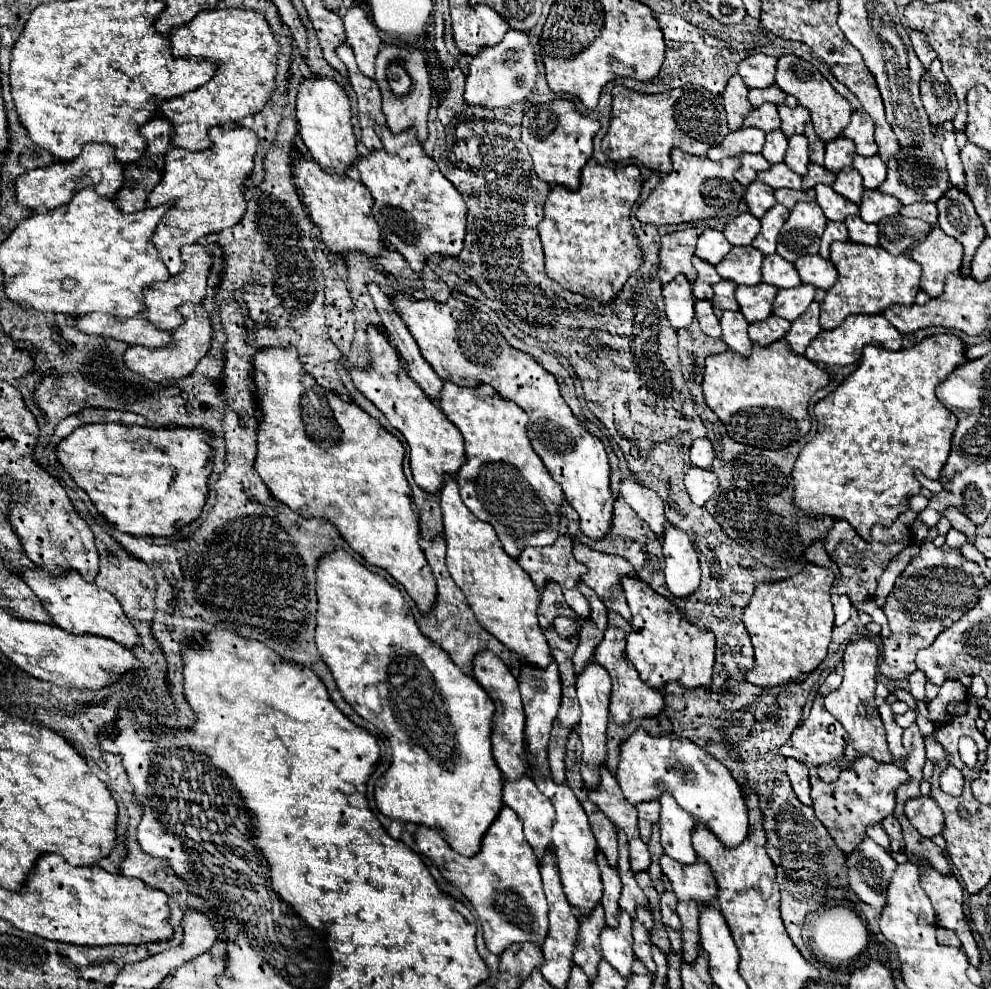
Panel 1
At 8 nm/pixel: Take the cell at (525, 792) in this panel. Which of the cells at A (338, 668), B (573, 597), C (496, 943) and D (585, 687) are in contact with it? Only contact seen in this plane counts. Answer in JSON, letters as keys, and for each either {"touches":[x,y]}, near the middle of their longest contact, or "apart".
{"A":{"touches":[502,793]},"B":"apart","C":{"touches":[523,831]},"D":"apart"}

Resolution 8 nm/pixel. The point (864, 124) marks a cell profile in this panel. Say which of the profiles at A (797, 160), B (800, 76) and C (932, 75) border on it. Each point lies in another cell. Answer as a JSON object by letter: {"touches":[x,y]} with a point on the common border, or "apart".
{"A":"apart","B":{"touches":[847,123]},"C":"apart"}

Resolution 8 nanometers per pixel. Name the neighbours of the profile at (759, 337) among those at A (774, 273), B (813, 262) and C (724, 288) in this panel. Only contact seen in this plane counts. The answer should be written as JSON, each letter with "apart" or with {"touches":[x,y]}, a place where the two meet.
{"A":"apart","B":"apart","C":"apart"}

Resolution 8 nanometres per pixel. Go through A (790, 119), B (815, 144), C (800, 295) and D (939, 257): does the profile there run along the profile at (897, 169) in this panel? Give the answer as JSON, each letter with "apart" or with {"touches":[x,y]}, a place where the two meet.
{"A":"apart","B":"apart","C":"apart","D":"apart"}

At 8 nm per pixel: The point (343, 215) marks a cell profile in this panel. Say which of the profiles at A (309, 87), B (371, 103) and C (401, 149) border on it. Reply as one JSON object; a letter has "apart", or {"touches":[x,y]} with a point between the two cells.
{"A":{"touches":[325,171]},"B":"apart","C":{"touches":[371,212]}}

